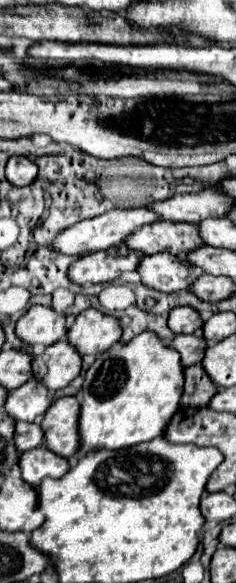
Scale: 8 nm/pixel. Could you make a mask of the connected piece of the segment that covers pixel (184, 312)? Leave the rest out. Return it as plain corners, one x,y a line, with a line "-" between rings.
176,307
168,313
168,327
172,329
172,333
194,333
202,327
202,319
198,315
198,311
194,311
192,307

